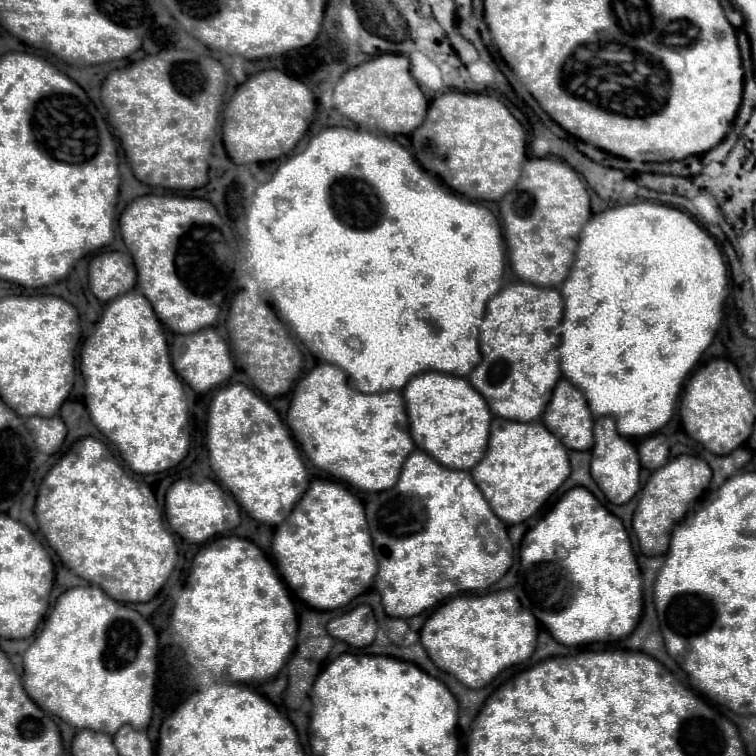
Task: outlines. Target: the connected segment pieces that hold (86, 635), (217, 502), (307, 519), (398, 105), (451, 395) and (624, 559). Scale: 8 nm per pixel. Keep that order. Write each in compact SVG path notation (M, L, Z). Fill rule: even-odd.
M78 586L78 588L70 588L66 590L56 606L52 608L42 632L36 636L36 640L32 642L32 646L26 650L24 654L24 690L28 692L28 696L46 712L58 716L60 720L64 720L70 726L76 728L90 728L94 732L106 732L106 734L114 734L118 732L118 728L122 724L130 724L136 730L144 730L150 724L152 718L152 698L154 698L154 680L156 680L156 650L158 650L158 636L154 638L154 628L152 624L136 610L118 604L116 600L110 600L110 596L106 596L106 592L102 592L102 588L98 586Z
M176 480L166 492L166 520L170 528L188 542L202 544L208 542L212 536L234 530L241 522L240 508L230 494L226 494L216 482L204 480Z
M316 478L294 512L276 528L272 556L290 592L314 610L336 610L366 592L378 572L362 502L342 484Z
M382 54L348 70L334 88L334 104L348 120L384 134L410 134L424 122L428 110L428 100L410 76L410 62L402 54Z
M442 372L414 376L402 390L410 420L410 434L418 450L434 456L444 468L470 470L486 452L490 430L490 408L466 378Z
M572 488L570 492L566 492L558 502L556 506L544 516L538 520L536 528L528 530L524 540L522 540L522 548L520 548L520 566L522 566L522 572L524 572L524 578L526 578L526 584L534 590L536 594L536 606L534 606L534 614L536 618L546 626L546 630L552 634L552 638L564 646L582 646L588 645L592 642L612 643L619 641L620 638L626 638L634 632L638 620L640 620L640 614L642 614L642 580L640 580L640 567L637 562L637 558L632 550L632 544L626 530L624 530L624 524L622 520L608 512L586 488Z

